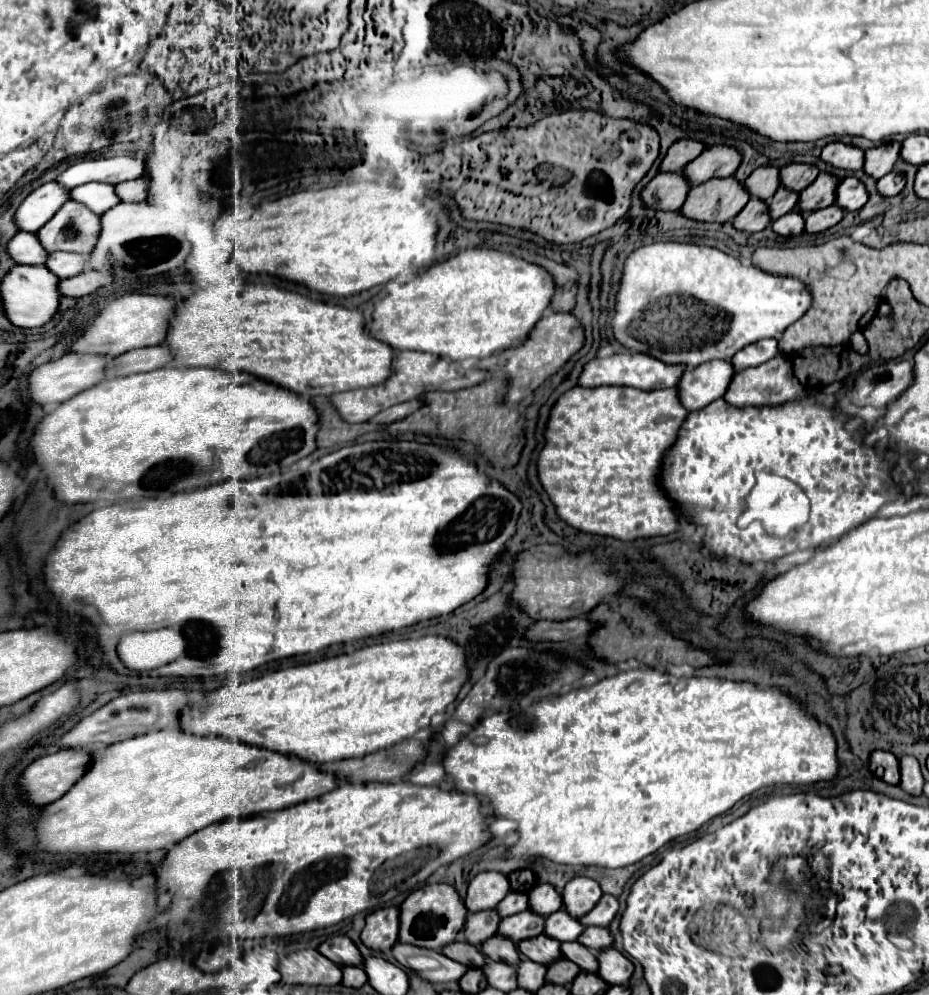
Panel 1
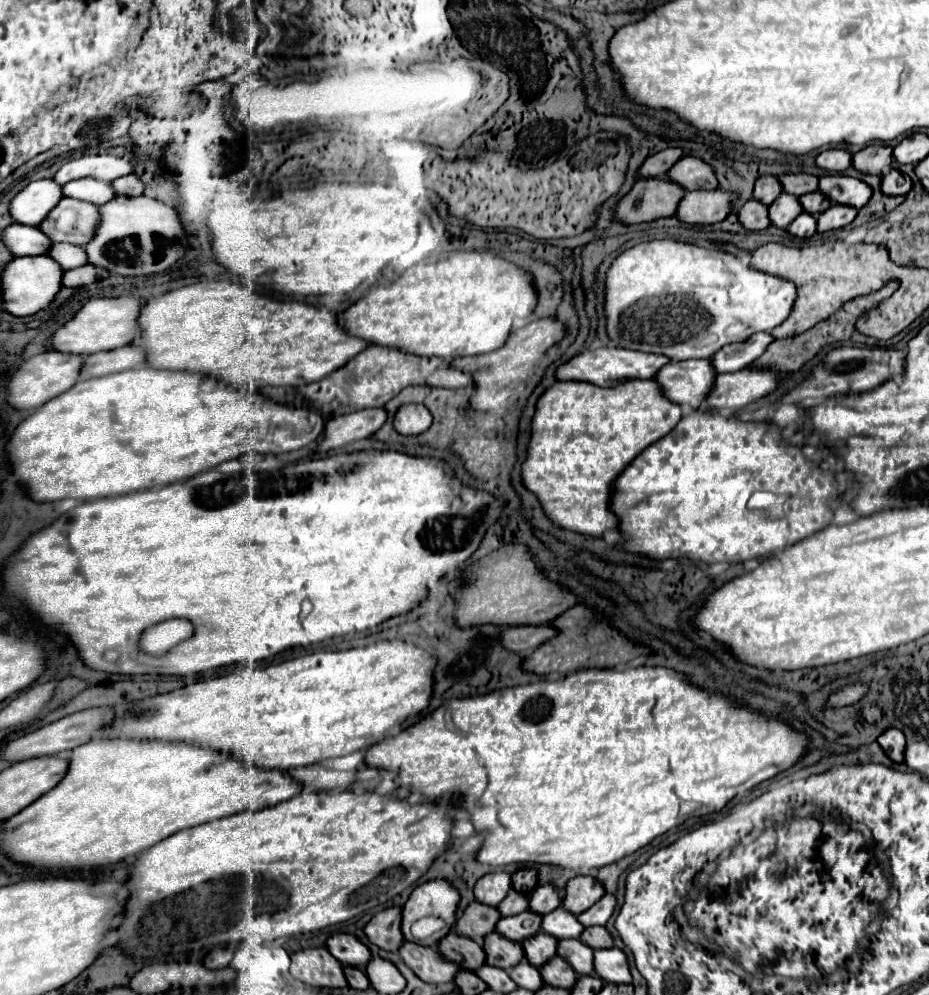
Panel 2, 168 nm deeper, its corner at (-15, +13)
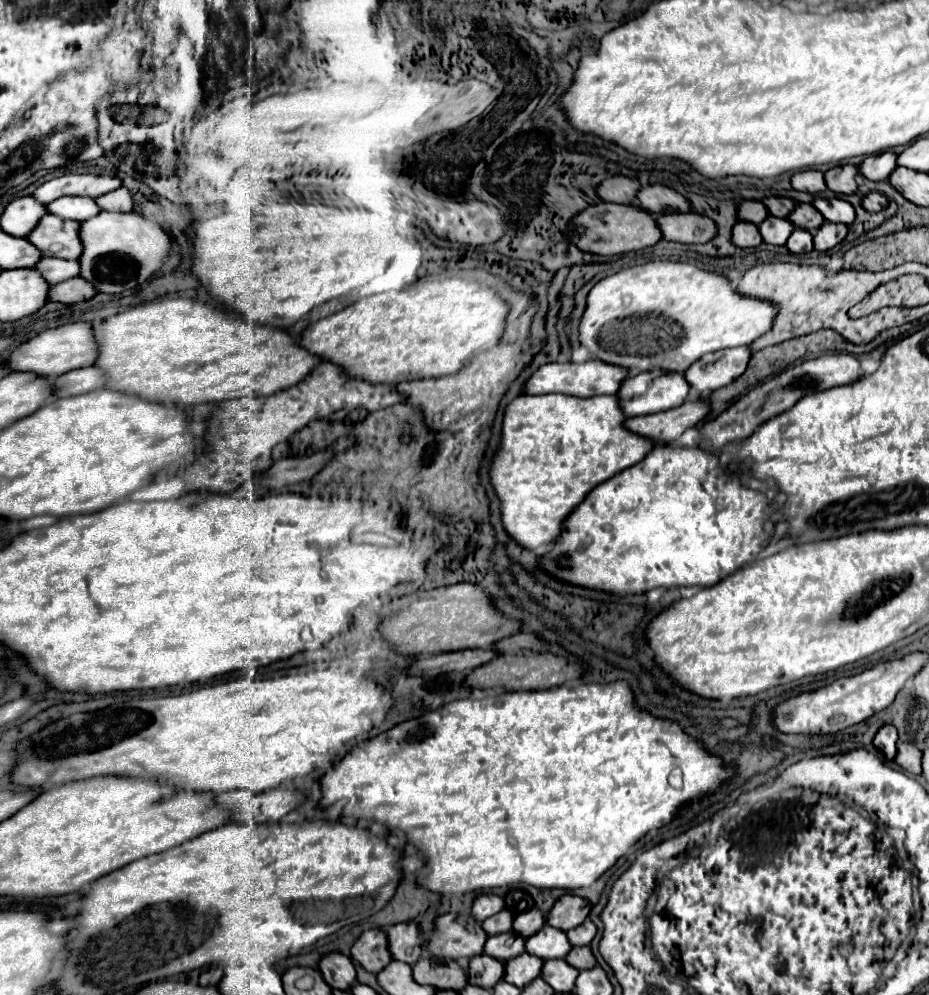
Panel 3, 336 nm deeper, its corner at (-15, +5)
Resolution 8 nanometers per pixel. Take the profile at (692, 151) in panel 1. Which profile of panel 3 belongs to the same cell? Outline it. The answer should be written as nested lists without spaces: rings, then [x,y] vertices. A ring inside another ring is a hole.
[[[610,177],[604,179],[596,187],[596,195],[604,203],[618,203],[618,205],[634,205],[636,201],[636,191],[638,183],[632,177]]]

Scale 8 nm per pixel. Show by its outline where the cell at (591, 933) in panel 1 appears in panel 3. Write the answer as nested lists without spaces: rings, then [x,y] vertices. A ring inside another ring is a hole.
[[[574,947],[574,949],[570,949],[570,953],[564,957],[564,961],[568,965],[572,965],[574,969],[578,969],[578,971],[592,969],[596,965],[596,959],[594,959],[590,947]]]

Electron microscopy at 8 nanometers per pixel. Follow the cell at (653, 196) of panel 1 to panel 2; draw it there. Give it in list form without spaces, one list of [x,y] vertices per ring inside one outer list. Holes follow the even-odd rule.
[[[666,175],[640,179],[618,203],[616,219],[622,223],[642,223],[670,217],[676,213],[676,207],[684,195],[684,187],[670,181]]]

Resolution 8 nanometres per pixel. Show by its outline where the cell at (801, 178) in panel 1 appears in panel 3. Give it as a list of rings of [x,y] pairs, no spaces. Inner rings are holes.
[[[768,197],[768,199],[762,199],[762,203],[768,209],[768,215],[782,217],[782,219],[786,219],[788,211],[794,209],[794,201],[792,199],[782,199],[782,197]]]

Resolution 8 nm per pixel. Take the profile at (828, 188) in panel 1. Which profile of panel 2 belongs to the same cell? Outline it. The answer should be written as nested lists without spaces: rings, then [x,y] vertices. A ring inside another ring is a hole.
[[[814,191],[814,193],[806,193],[800,197],[800,205],[804,207],[806,213],[812,213],[812,215],[818,215],[822,213],[824,209],[828,209],[832,205],[832,201],[828,199],[828,195],[820,193],[820,191]]]

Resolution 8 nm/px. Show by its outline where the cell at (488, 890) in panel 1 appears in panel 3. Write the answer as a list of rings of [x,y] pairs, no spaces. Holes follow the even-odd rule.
[[[494,893],[480,895],[480,897],[474,899],[474,905],[472,905],[472,917],[474,917],[476,921],[482,923],[484,919],[488,919],[488,917],[492,917],[494,913],[502,911],[502,907],[504,907],[504,901],[502,901],[498,895],[494,895]]]

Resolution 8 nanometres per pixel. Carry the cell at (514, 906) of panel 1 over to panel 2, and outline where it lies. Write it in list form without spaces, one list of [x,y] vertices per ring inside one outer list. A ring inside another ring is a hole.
[[[512,889],[512,891],[506,895],[506,899],[498,903],[498,909],[500,909],[500,915],[502,915],[502,917],[516,915],[516,913],[520,913],[522,909],[528,909],[528,897],[526,897],[524,893]]]

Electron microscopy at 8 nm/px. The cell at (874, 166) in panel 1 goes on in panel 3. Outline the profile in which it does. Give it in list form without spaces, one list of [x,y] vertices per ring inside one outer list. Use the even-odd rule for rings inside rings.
[[[838,165],[838,167],[832,167],[824,173],[826,187],[834,193],[844,193],[844,195],[850,195],[856,191],[854,177],[856,177],[854,165]]]

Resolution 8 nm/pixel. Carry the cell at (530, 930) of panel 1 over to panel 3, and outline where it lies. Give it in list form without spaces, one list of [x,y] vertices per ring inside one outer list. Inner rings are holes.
[[[508,931],[508,933],[488,937],[484,945],[484,953],[490,957],[496,957],[498,961],[508,961],[524,953],[524,943],[526,943],[524,937],[516,935],[514,931]]]

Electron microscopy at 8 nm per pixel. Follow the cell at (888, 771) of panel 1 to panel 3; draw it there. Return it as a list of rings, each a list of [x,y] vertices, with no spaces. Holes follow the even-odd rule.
[[[884,725],[884,727],[878,729],[878,733],[874,737],[874,747],[880,753],[884,753],[886,759],[894,759],[894,755],[896,755],[896,739],[898,739],[898,735],[896,735],[894,725]]]

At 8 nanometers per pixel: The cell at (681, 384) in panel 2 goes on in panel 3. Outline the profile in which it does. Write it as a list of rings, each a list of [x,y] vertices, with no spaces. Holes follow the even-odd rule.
[[[638,373],[622,381],[616,397],[626,417],[660,413],[682,405],[690,393],[690,385],[682,373]]]

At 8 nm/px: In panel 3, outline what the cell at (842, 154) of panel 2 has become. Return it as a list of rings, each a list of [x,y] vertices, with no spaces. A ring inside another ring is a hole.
[[[800,171],[790,177],[792,189],[806,191],[806,193],[822,193],[824,191],[824,175],[820,171]]]

